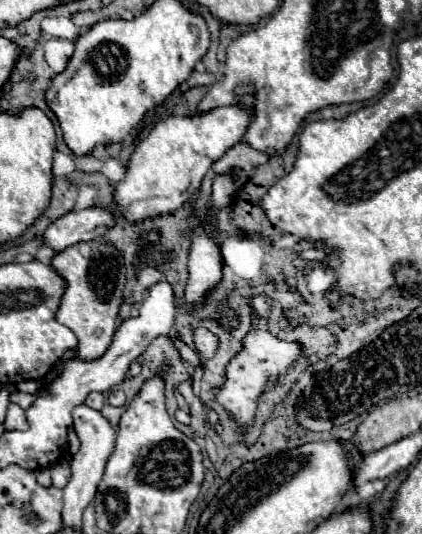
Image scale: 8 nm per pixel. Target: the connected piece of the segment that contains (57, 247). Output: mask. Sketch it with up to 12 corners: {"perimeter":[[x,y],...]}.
{"perimeter":[[105,209],[69,211],[47,227],[55,253],[99,239],[113,217]]}

